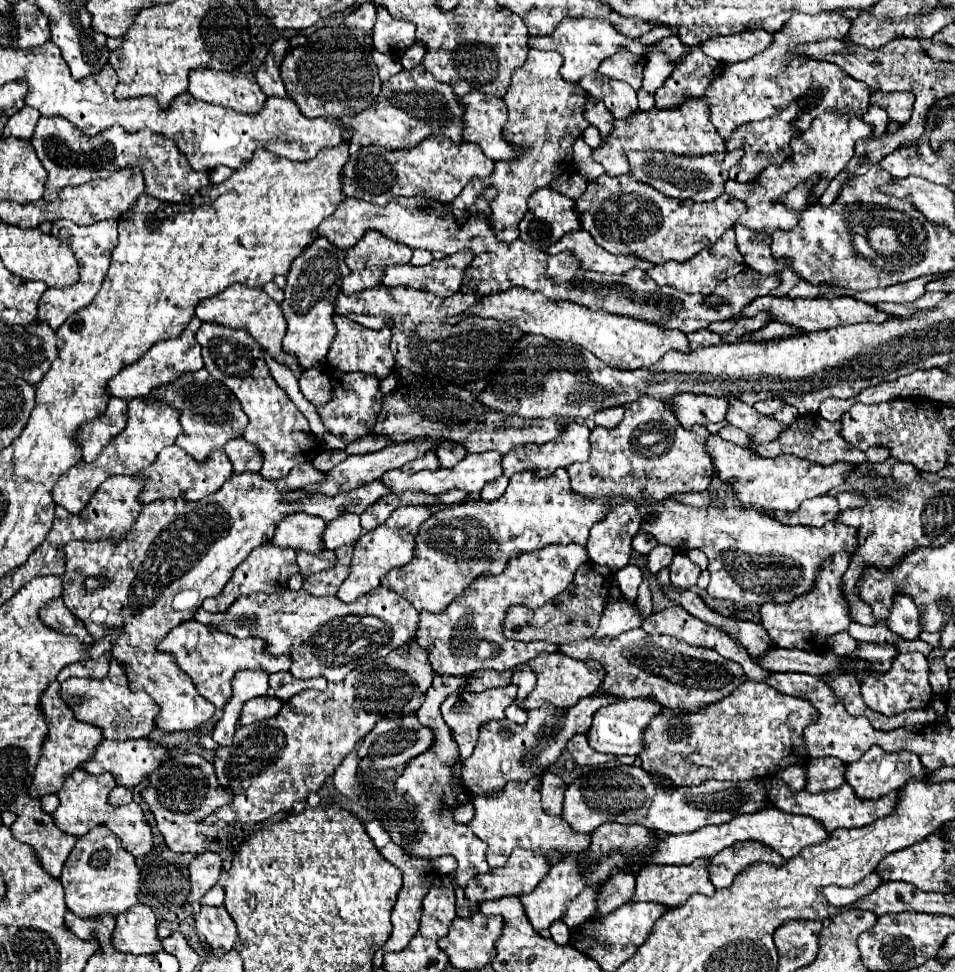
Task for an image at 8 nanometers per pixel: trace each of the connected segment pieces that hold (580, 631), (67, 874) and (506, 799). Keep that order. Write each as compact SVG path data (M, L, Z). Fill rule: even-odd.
M588 560L576 570L572 586L568 590L560 592L560 596L552 598L548 604L544 604L536 610L530 610L524 606L510 608L506 614L506 620L504 620L504 634L512 640L522 640L522 642L544 640L544 642L552 642L558 646L586 640L598 628L600 614L604 612L604 600L610 592L610 584L612 584L610 568L592 564Z
M108 826L92 828L86 836L78 838L78 844L64 862L60 882L66 890L66 904L80 918L102 918L106 914L118 916L138 902L140 870L130 852L126 852Z
M534 776L528 782L508 782L502 792L494 796L478 796L474 800L476 814L468 824L470 830L488 844L486 860L492 868L504 866L514 848L524 848L534 854L548 856L552 852L578 854L590 846L590 836L574 832L560 816L550 816L540 806L540 778Z

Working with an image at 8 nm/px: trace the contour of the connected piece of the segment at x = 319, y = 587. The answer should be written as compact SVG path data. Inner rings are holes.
M344 546L336 550L338 564L330 570L322 570L318 574L312 574L310 578L304 580L304 590L312 596L336 596L340 584L348 576L350 568L350 558L352 558L352 546Z

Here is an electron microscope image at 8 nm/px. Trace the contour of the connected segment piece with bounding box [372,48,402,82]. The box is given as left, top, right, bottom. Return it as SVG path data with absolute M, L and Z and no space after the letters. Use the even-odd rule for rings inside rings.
M372 48L372 58L374 58L374 64L378 68L378 74L380 74L380 80L390 80L394 74L398 74L402 70L402 64L390 56L384 56L382 52L376 52Z

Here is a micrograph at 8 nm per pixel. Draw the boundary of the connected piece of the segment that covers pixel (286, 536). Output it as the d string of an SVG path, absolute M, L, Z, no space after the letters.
M290 514L276 526L276 532L268 544L280 548L302 550L306 554L320 554L326 552L322 542L322 534L326 530L326 522L318 516L308 514Z

